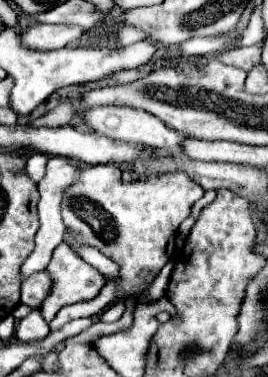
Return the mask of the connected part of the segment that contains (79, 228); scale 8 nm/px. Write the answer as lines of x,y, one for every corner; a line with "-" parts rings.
88,166
80,170
78,180
66,188
62,198
62,220
66,226
64,242
70,248
98,248
104,256
120,266
120,272
116,278
106,278
104,288
94,300
64,306
50,324
50,330
58,330
74,318
100,314
120,298
126,300
128,296
140,296
146,292
174,254
178,226
190,214
192,204
202,198
202,194
204,188
192,182
192,178
188,178
184,172
122,182
118,166

